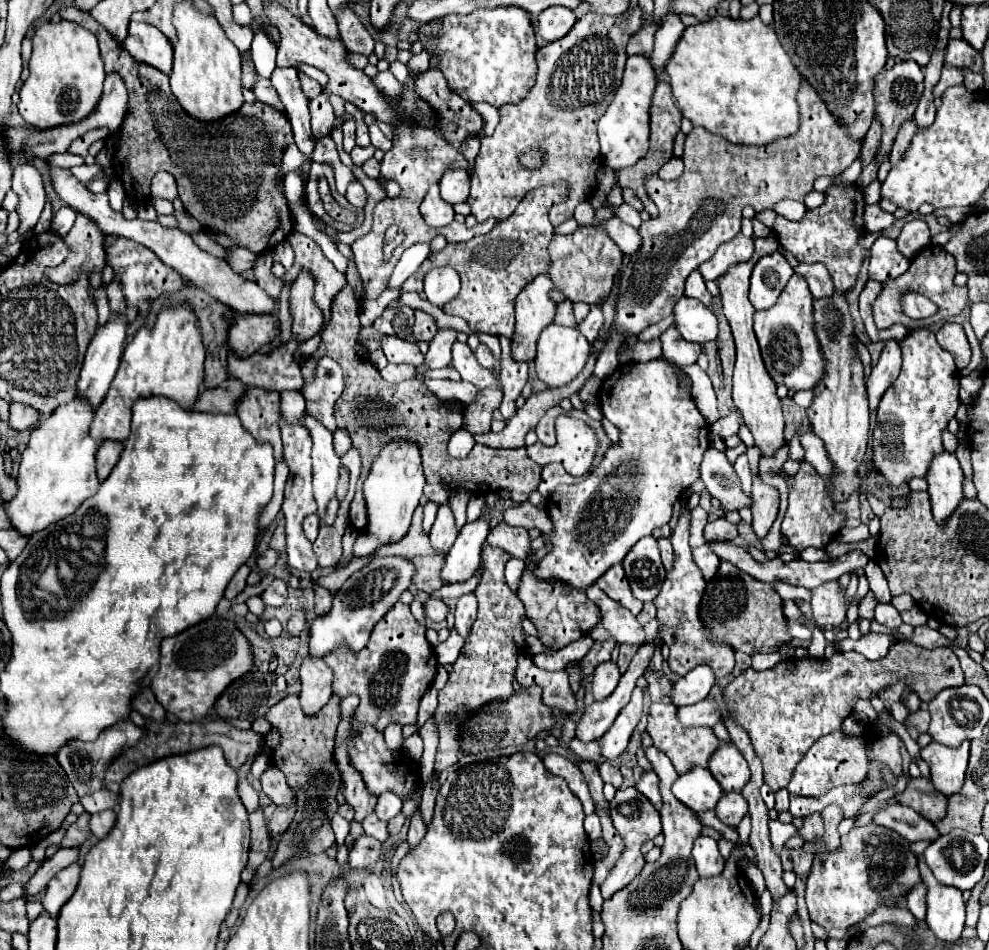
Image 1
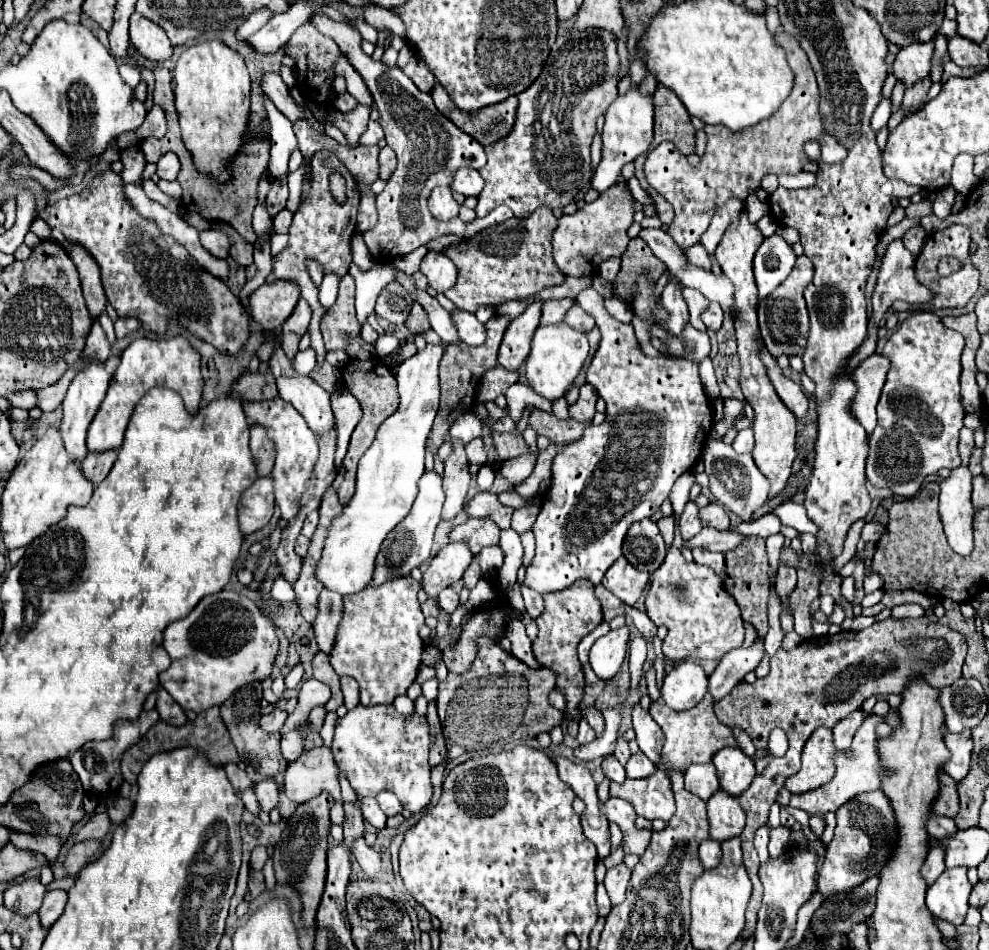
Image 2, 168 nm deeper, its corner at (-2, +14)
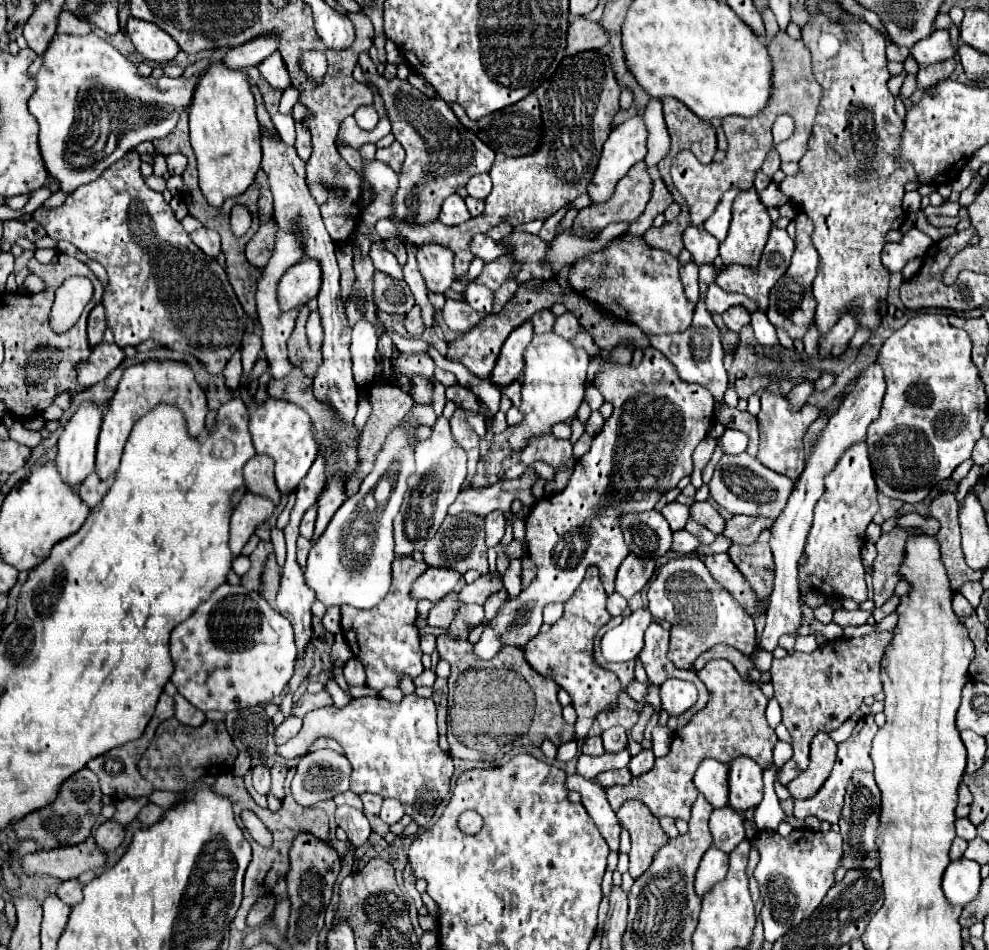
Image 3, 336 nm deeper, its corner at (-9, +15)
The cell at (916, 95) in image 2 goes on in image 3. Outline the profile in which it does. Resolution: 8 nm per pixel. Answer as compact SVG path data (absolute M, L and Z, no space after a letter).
M950 58L950 60L944 60L944 62L932 64L932 66L928 66L928 68L920 68L920 72L918 72L918 76L916 76L916 86L918 86L918 90L932 88L934 84L950 78L952 72L954 72L954 66L956 66L956 60Z

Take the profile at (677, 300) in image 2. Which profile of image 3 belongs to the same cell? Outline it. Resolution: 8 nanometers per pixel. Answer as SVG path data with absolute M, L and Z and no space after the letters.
M688 262L684 266L680 266L680 280L684 284L684 292L686 298L692 304L698 304L700 300L700 288L698 288L698 266L694 262Z

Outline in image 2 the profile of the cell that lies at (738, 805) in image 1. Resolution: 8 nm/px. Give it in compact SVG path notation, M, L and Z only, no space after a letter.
M719 789L707 801L707 819L709 819L709 839L713 841L727 841L739 837L745 827L745 813L737 799Z

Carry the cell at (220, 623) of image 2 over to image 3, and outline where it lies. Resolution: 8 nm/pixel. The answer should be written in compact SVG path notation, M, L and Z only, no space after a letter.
M222 584L206 602L196 608L188 620L180 622L172 630L170 656L174 662L174 674L170 680L192 706L200 708L202 712L232 712L236 708L268 704L286 688L294 672L296 644L290 622L280 612L276 612L258 592L250 592L244 586Z

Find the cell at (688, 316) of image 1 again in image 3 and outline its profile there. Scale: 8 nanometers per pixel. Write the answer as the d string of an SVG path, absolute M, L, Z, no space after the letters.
M732 306L722 314L722 320L728 326L728 330L740 332L740 328L750 322L750 312L744 306Z

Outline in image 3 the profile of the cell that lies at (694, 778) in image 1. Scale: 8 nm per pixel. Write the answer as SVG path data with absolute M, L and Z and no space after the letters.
M704 760L694 776L696 788L706 796L714 808L728 804L728 766L718 760Z

